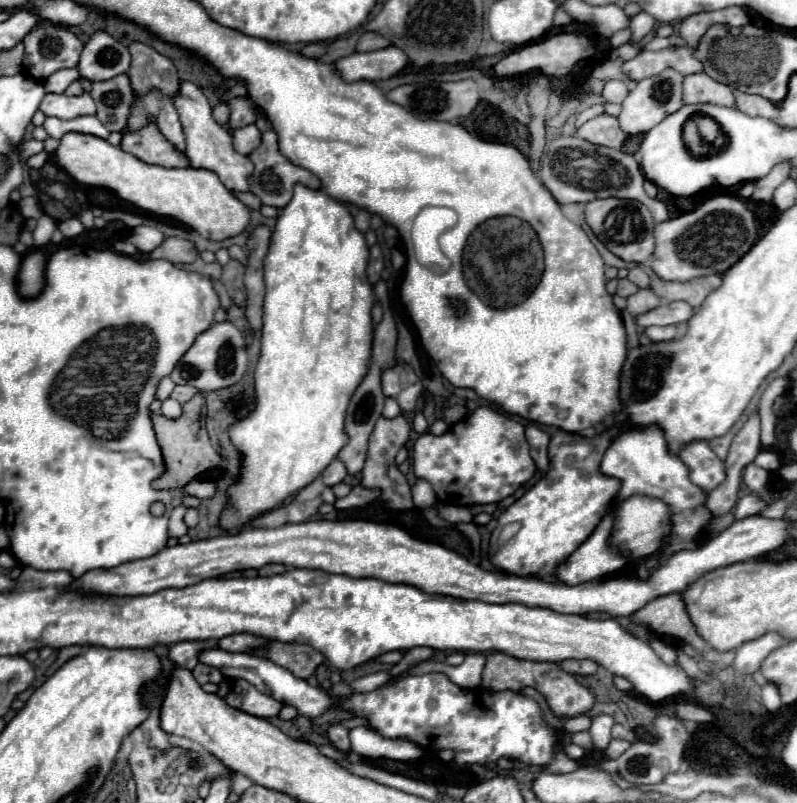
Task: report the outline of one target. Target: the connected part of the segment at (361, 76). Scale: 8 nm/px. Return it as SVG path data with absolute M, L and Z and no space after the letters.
M394 46L374 52L362 52L362 54L354 52L334 62L334 68L338 70L340 78L346 82L386 80L398 74L404 66L406 66L406 54Z

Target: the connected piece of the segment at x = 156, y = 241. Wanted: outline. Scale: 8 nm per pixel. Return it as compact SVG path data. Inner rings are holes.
M138 226L138 228L132 230L130 240L140 252L148 254L148 252L152 252L154 248L158 248L164 242L164 234L160 230L156 230L156 228L150 228L150 226Z

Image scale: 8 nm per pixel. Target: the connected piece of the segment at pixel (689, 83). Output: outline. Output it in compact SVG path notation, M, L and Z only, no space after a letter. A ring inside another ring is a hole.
M690 74L684 80L684 104L718 104L736 108L736 98L730 86L718 84L706 74Z

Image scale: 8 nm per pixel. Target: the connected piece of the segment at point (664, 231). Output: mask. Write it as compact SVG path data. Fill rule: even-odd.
M714 196L700 204L696 210L678 218L670 218L654 226L654 256L652 270L662 280L688 282L696 276L722 274L736 264L756 242L756 226L752 212L742 200L734 196ZM704 220L704 222L702 222Z

